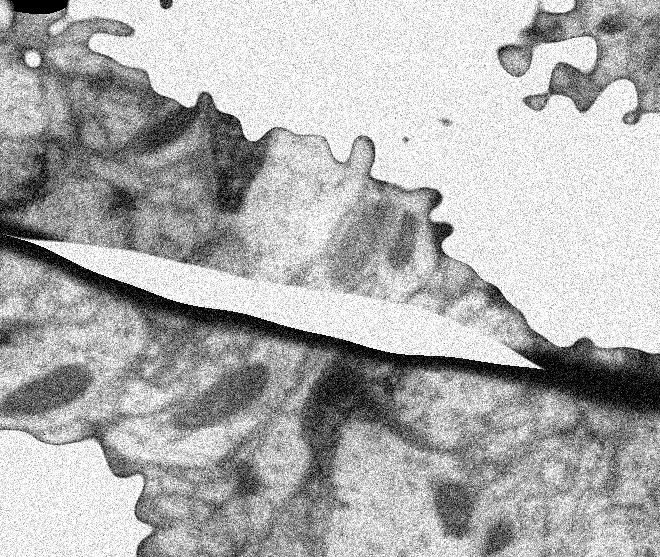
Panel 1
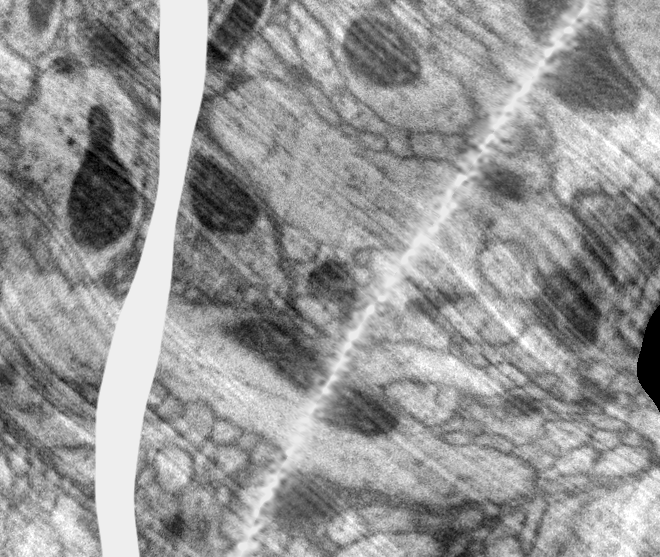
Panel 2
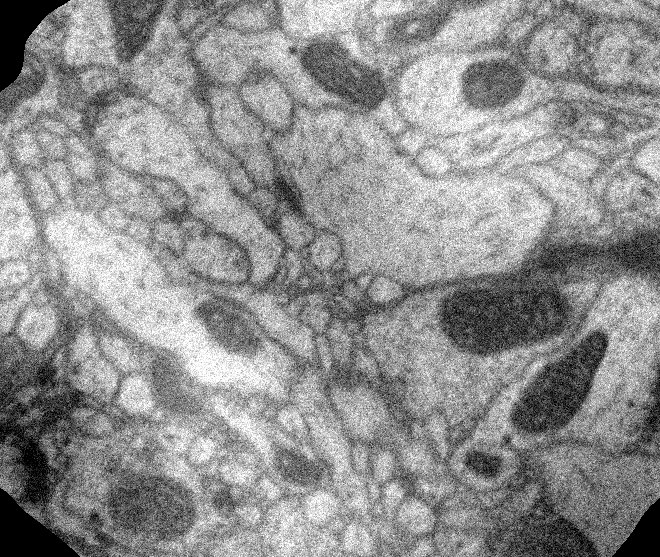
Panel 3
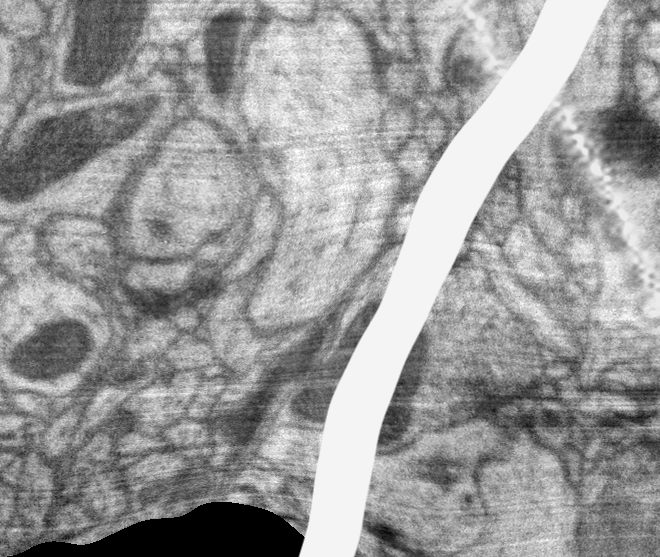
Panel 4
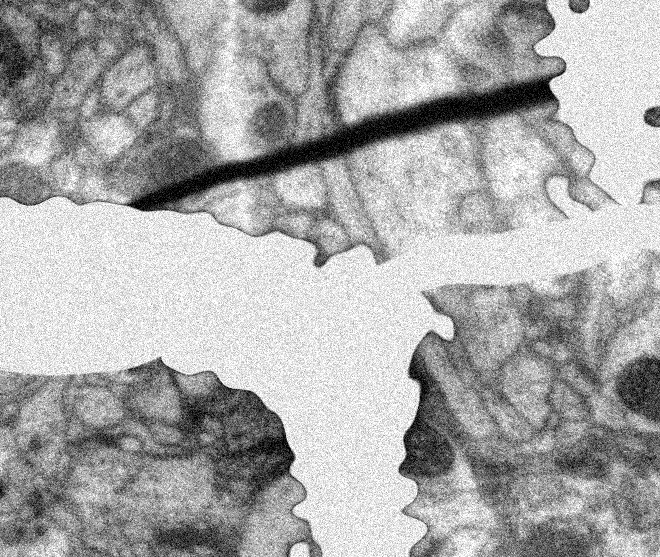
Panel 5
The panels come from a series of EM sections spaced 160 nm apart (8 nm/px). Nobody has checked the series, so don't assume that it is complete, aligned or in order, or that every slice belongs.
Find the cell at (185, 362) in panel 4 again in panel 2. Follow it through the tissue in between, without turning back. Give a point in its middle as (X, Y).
(258, 54)

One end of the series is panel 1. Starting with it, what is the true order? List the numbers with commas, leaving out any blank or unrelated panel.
1, 5, 4, 3, 2

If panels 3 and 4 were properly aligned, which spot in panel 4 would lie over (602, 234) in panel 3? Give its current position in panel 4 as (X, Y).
(252, 391)

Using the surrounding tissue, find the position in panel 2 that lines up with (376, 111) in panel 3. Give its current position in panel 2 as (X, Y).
(449, 147)

